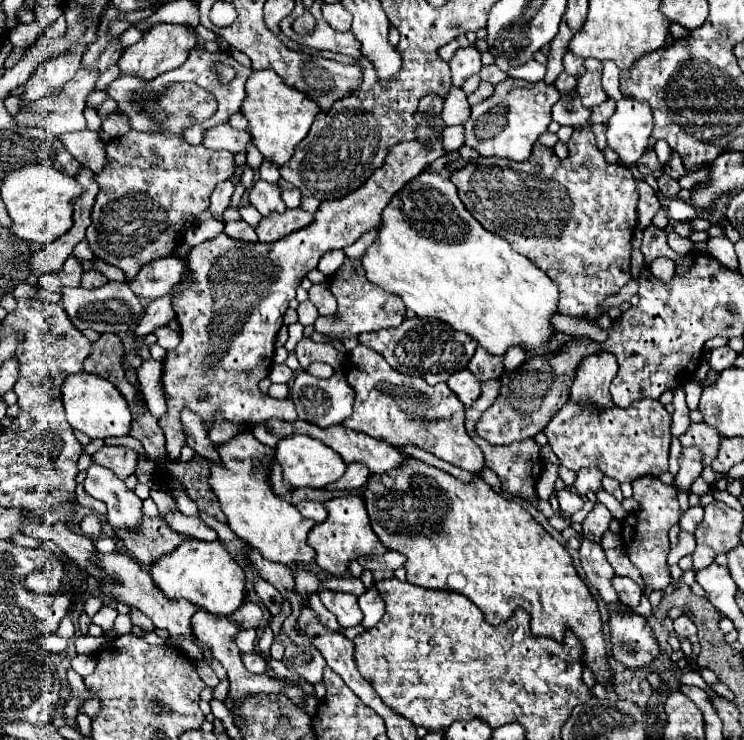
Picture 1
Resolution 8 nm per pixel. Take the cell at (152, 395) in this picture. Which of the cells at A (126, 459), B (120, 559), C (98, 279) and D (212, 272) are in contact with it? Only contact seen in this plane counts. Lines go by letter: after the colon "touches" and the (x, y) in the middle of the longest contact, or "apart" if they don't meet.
A: apart
B: apart
C: apart
D: touches (162, 392)

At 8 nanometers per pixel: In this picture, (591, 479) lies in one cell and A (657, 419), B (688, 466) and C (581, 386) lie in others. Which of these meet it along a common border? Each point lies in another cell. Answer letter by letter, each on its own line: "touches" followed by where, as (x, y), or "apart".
A: touches (592, 466)
B: apart
C: apart

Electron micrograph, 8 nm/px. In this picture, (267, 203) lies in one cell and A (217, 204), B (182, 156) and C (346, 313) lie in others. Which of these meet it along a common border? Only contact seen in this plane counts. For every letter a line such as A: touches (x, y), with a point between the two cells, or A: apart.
A: apart
B: apart
C: apart

